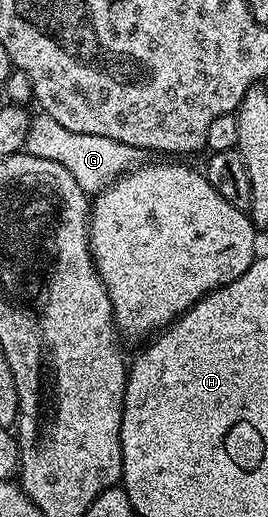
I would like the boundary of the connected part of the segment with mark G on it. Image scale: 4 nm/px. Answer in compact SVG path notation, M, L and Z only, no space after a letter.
M44 114L34 115L30 119L24 151L35 158L51 158L51 162L59 162L59 166L63 166L63 170L67 170L67 174L71 174L71 178L75 178L87 194L101 192L117 177L138 167L143 160L142 149L115 142L115 138L99 138L99 134L75 134L75 130L59 126L55 118Z

